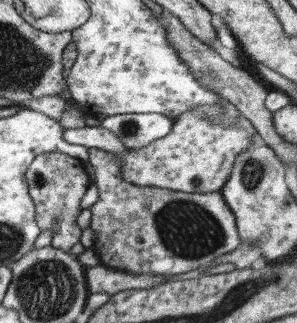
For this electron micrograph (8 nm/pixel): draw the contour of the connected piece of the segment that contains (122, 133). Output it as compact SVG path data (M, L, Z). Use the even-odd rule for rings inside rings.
M133 114L106 116L100 126L116 136L125 151L139 150L150 142L163 138L173 120L160 114Z

